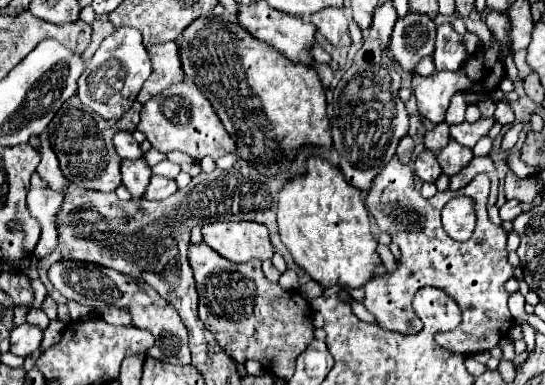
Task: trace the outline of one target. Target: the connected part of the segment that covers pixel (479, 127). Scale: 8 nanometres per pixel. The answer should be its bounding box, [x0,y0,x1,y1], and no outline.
[451,118,493,148]

